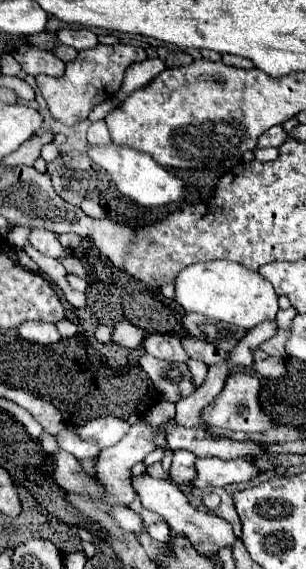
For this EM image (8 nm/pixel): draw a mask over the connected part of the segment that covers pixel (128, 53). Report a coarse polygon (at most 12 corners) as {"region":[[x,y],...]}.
{"region":[[142,47],[78,51],[62,77],[36,75],[54,119],[76,125],[122,85]]}

